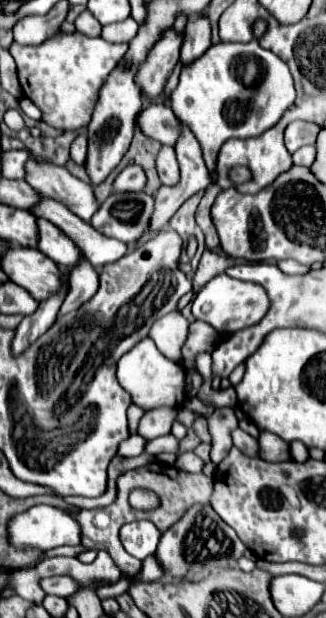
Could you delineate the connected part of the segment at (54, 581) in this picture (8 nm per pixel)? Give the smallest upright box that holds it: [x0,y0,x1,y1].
[40,577,78,597]

